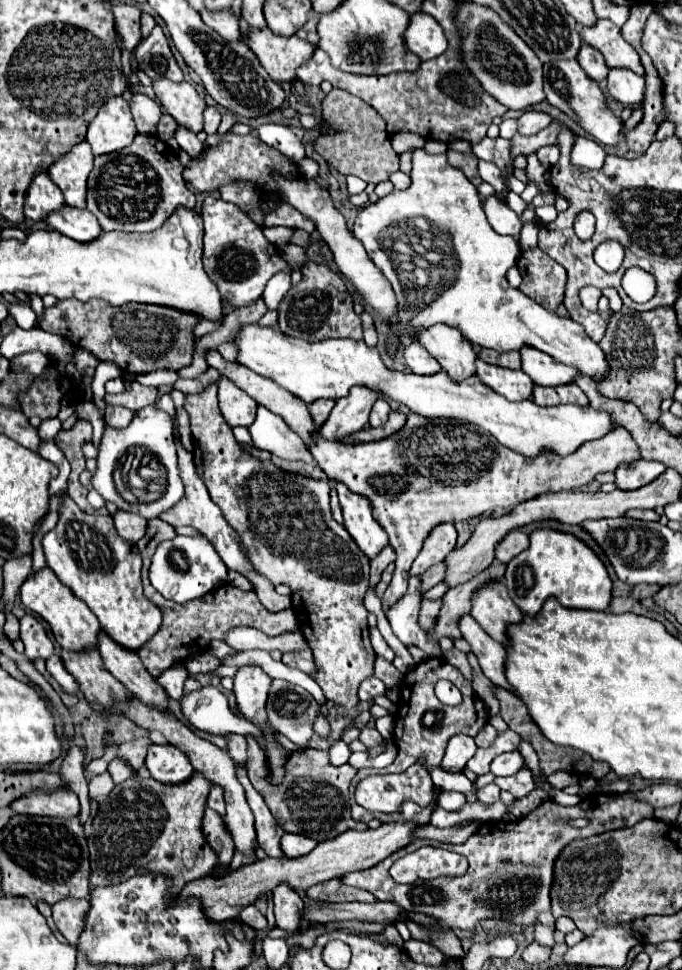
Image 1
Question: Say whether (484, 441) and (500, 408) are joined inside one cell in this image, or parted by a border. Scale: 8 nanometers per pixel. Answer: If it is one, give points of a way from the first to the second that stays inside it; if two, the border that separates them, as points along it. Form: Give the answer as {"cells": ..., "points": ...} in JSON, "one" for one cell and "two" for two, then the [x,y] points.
{"cells":"two","points":[[451,419],[467,421],[467,423],[478,425],[480,428],[490,432],[490,434],[493,434],[500,444],[510,447],[513,451],[522,455]]}

